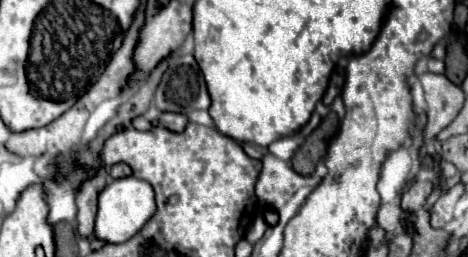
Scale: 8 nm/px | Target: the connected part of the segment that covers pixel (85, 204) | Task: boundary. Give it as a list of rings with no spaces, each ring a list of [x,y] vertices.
[[[100,168],[92,180],[84,180],[80,184],[80,190],[76,194],[76,204],[78,204],[78,234],[80,236],[92,236],[92,224],[96,218],[96,198],[106,186],[106,176],[108,172]]]

